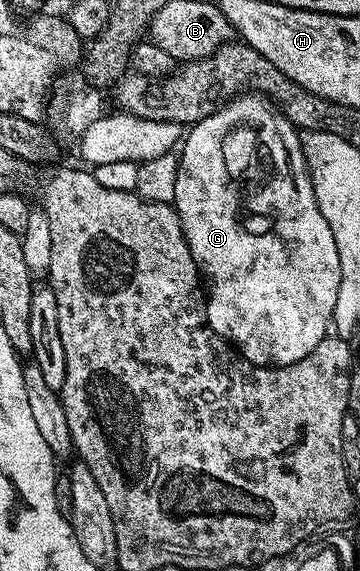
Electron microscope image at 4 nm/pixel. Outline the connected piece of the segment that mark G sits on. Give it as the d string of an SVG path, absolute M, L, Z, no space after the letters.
M252 96L240 98L227 104L224 109L210 114L210 118L202 118L187 129L182 147L178 152L180 169L178 182L174 186L174 207L184 231L184 238L190 248L190 254L194 258L196 267L200 269L201 277L206 281L206 323L222 339L235 346L239 355L251 364L279 366L293 364L306 358L306 354L310 354L310 350L314 350L314 346L318 346L318 342L322 342L325 336L329 335L333 327L334 302L338 302L340 259L334 234L316 205L312 193L312 181L307 175L302 174L301 169L299 172L298 169L292 168L291 162L288 161L288 148L284 145L279 130L275 128L277 117L275 115L272 117L267 107L269 108L269 105L263 99Z

